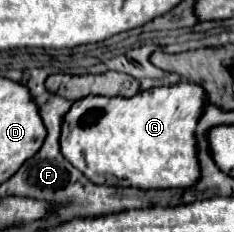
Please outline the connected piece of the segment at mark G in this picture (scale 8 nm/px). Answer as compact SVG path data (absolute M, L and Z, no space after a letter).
M179 82L173 86L151 88L133 98L103 98L87 96L71 106L63 120L61 152L81 170L93 184L103 186L133 186L141 190L189 188L199 182L199 158L195 156L195 126L207 106L207 94L199 84Z

